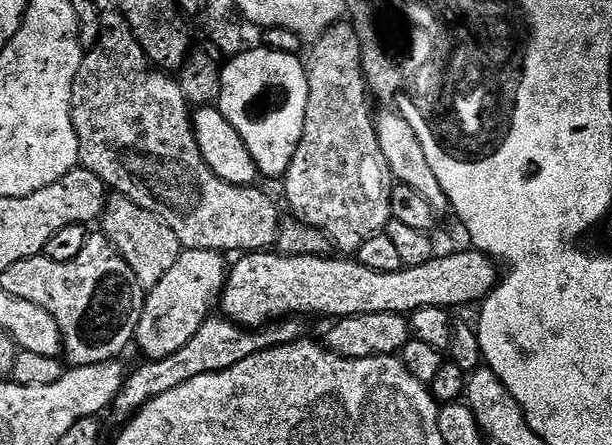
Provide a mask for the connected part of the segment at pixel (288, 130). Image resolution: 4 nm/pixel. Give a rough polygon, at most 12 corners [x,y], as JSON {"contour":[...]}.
{"contour":[[264,45],[221,69],[219,109],[262,176],[307,117],[305,63]]}

